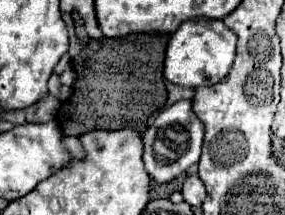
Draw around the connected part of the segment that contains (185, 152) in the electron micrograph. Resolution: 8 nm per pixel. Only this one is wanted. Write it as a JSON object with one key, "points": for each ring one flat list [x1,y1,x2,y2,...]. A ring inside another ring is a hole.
{"points":[[179,101,161,111,153,125,143,133,143,163,149,177,157,183,169,183,177,175,185,173,185,169,201,157,203,135,203,125,191,111,191,101]]}

